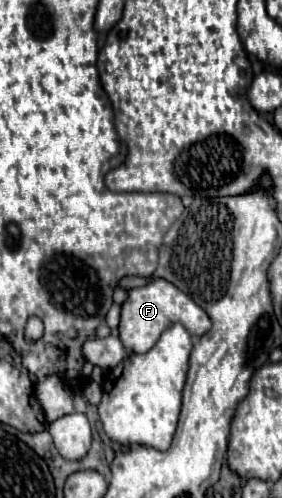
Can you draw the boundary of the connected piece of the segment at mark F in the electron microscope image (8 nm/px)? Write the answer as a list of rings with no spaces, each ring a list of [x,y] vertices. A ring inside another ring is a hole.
[[[154,279],[144,287],[128,291],[128,297],[122,303],[118,325],[120,341],[132,353],[146,353],[150,347],[154,347],[160,333],[172,323],[182,323],[190,335],[202,335],[212,327],[210,317],[186,293],[182,293],[166,279]]]

